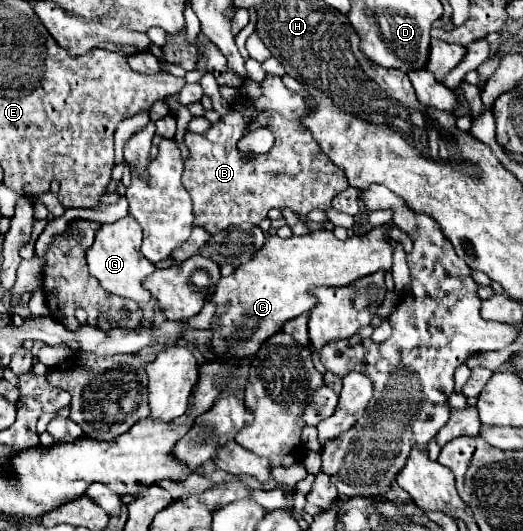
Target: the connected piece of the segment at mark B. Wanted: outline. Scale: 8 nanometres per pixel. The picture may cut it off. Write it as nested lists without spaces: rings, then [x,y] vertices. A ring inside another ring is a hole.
[[[266,75],[262,89],[262,97],[254,101],[254,115],[258,111],[268,113],[268,129],[274,133],[276,143],[258,159],[248,161],[240,157],[236,143],[244,135],[250,117],[238,111],[222,115],[220,121],[202,135],[184,135],[190,157],[184,161],[182,183],[194,203],[194,223],[212,235],[244,221],[258,225],[272,207],[288,207],[296,215],[308,215],[312,209],[326,211],[332,197],[348,187],[346,173],[320,151],[312,133],[300,123],[300,115],[304,115],[304,99],[296,91],[286,89],[276,75]]]

